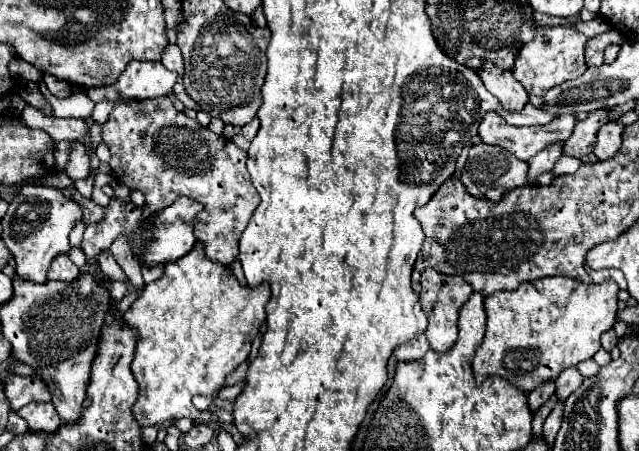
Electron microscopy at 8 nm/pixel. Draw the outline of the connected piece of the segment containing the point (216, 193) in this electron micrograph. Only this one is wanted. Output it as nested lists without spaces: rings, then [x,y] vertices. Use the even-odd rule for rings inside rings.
[[[167,96],[159,98],[145,98],[145,100],[131,100],[131,102],[117,102],[109,122],[103,126],[103,142],[111,150],[111,168],[127,188],[141,190],[145,194],[145,206],[143,214],[153,216],[155,212],[161,212],[165,206],[169,206],[177,196],[189,196],[193,200],[199,200],[205,204],[201,214],[197,214],[194,220],[194,235],[197,240],[203,242],[205,252],[211,260],[217,260],[225,266],[231,266],[233,260],[239,254],[239,238],[259,206],[259,194],[255,186],[251,184],[249,172],[245,168],[247,152],[241,150],[233,140],[225,136],[213,134],[209,128],[203,128],[197,120],[187,118],[183,112],[179,112],[173,102]]]

